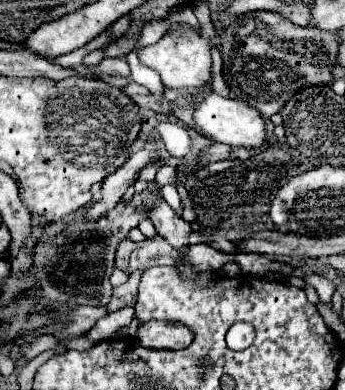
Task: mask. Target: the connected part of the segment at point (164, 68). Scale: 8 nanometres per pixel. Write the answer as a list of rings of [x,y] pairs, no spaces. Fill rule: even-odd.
[[[177,30],[173,36],[161,38],[157,44],[139,50],[139,60],[157,70],[167,88],[199,88],[211,84],[211,52],[209,42],[201,34]]]

